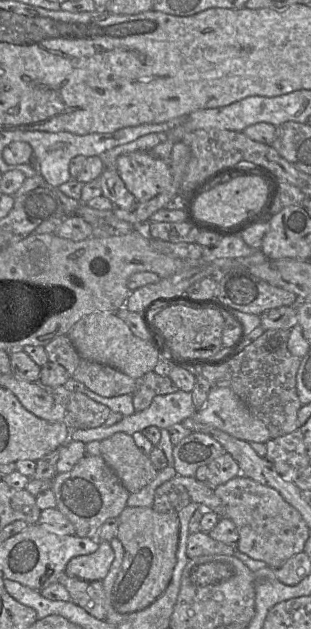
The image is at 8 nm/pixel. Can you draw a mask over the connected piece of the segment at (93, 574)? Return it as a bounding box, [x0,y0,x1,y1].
[65,541,114,581]

